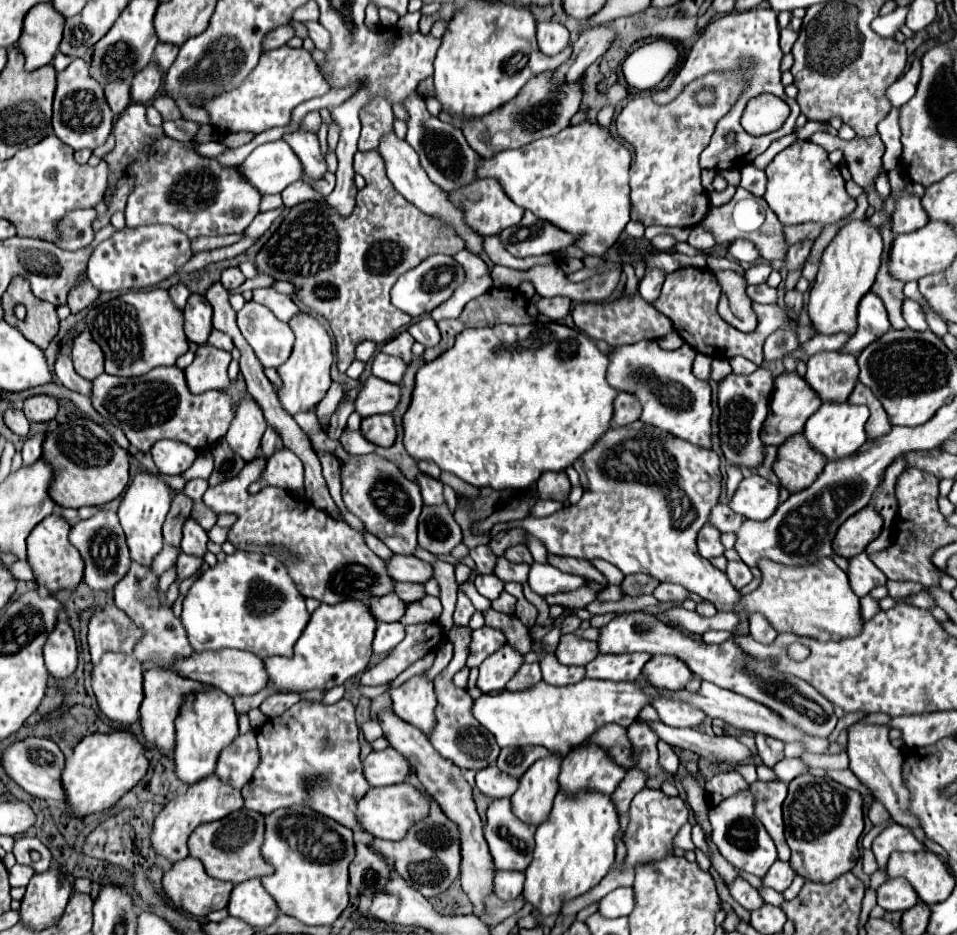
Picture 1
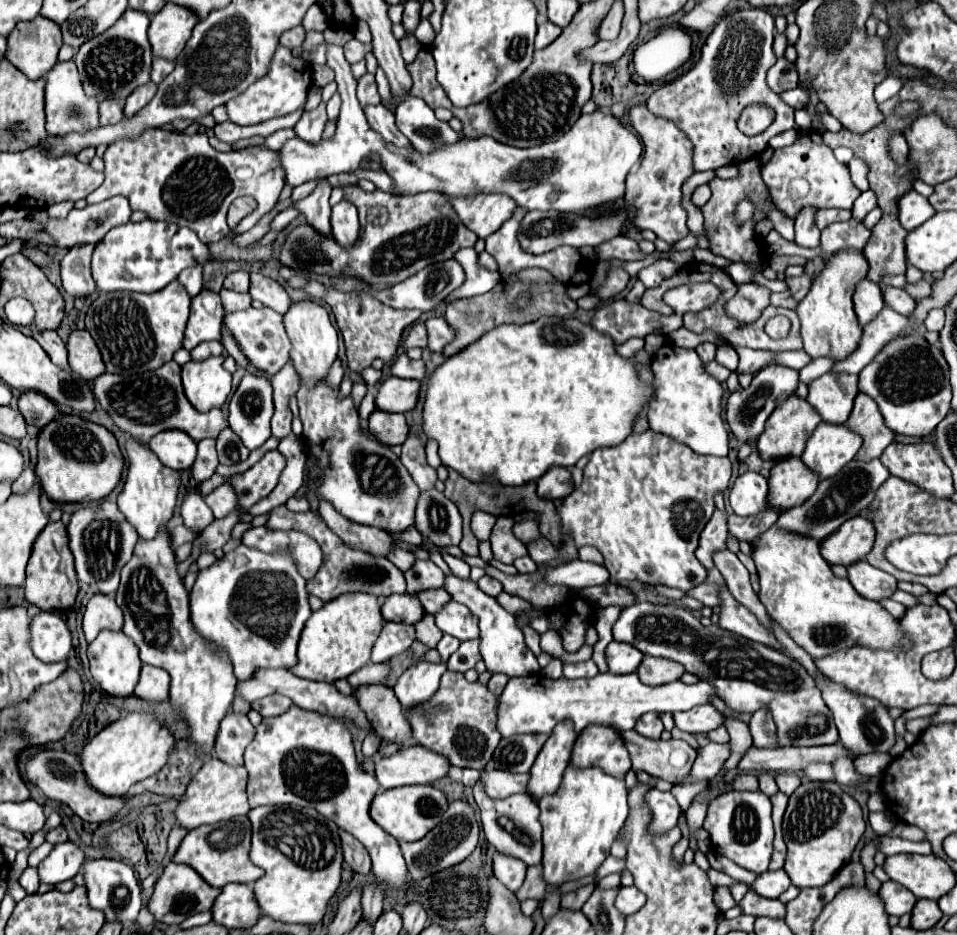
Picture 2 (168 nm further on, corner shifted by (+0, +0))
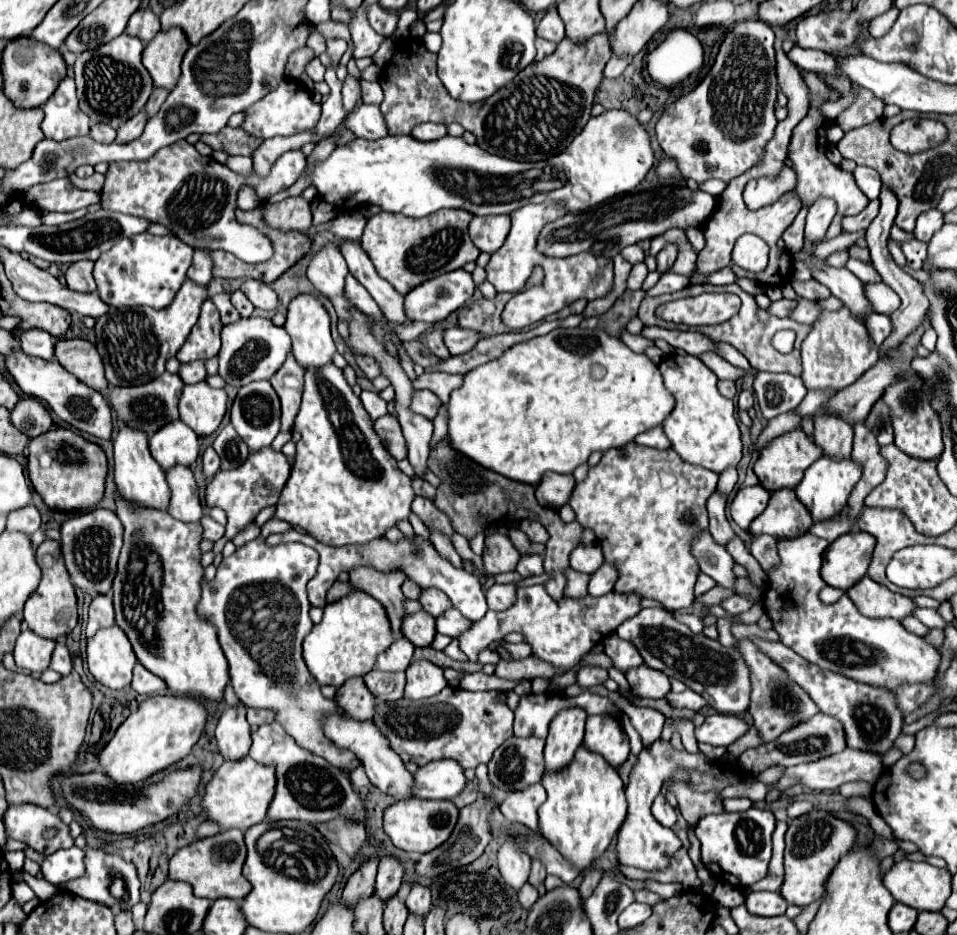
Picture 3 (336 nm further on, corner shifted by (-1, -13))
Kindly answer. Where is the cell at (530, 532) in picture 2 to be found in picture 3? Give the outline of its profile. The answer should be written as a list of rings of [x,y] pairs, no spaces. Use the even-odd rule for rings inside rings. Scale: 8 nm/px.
[[[523,520],[523,522],[519,524],[519,528],[529,536],[529,540],[531,540],[531,542],[545,544],[545,542],[549,540],[547,530],[545,530],[545,528],[543,528],[543,524],[541,524],[541,522],[537,522],[537,520]]]

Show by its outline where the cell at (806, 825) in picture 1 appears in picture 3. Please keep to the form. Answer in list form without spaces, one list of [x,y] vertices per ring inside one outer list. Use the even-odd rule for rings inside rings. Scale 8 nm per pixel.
[[[813,810],[801,818],[789,822],[785,834],[785,882],[781,886],[781,896],[795,906],[809,906],[811,902],[823,898],[823,884],[833,872],[837,860],[855,846],[855,828],[825,810]]]

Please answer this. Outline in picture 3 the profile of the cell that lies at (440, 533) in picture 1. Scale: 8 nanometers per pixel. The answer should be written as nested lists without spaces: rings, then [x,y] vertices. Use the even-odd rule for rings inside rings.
[[[415,496],[413,498],[413,504],[411,504],[411,510],[425,522],[427,528],[433,528],[433,530],[439,530],[447,536],[453,534],[453,528],[451,528],[451,522],[445,514],[441,514],[435,504],[429,502],[429,498],[423,498],[423,496]]]

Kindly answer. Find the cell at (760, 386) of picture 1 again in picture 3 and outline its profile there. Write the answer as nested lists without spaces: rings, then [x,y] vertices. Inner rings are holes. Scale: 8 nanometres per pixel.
[[[757,372],[753,390],[763,418],[775,418],[783,412],[795,410],[807,394],[799,376],[771,372]]]

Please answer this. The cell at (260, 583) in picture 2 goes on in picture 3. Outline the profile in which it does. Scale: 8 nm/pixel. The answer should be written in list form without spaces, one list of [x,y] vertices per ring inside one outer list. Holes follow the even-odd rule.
[[[255,538],[223,558],[215,578],[203,584],[197,610],[219,630],[219,644],[229,662],[229,676],[237,698],[249,708],[275,712],[275,720],[285,726],[285,732],[301,748],[325,758],[341,772],[353,772],[361,766],[357,756],[337,750],[321,732],[321,716],[325,712],[339,712],[339,706],[321,694],[301,654],[303,638],[313,628],[305,586],[315,576],[317,562],[317,552],[305,544],[267,546],[265,538]]]

